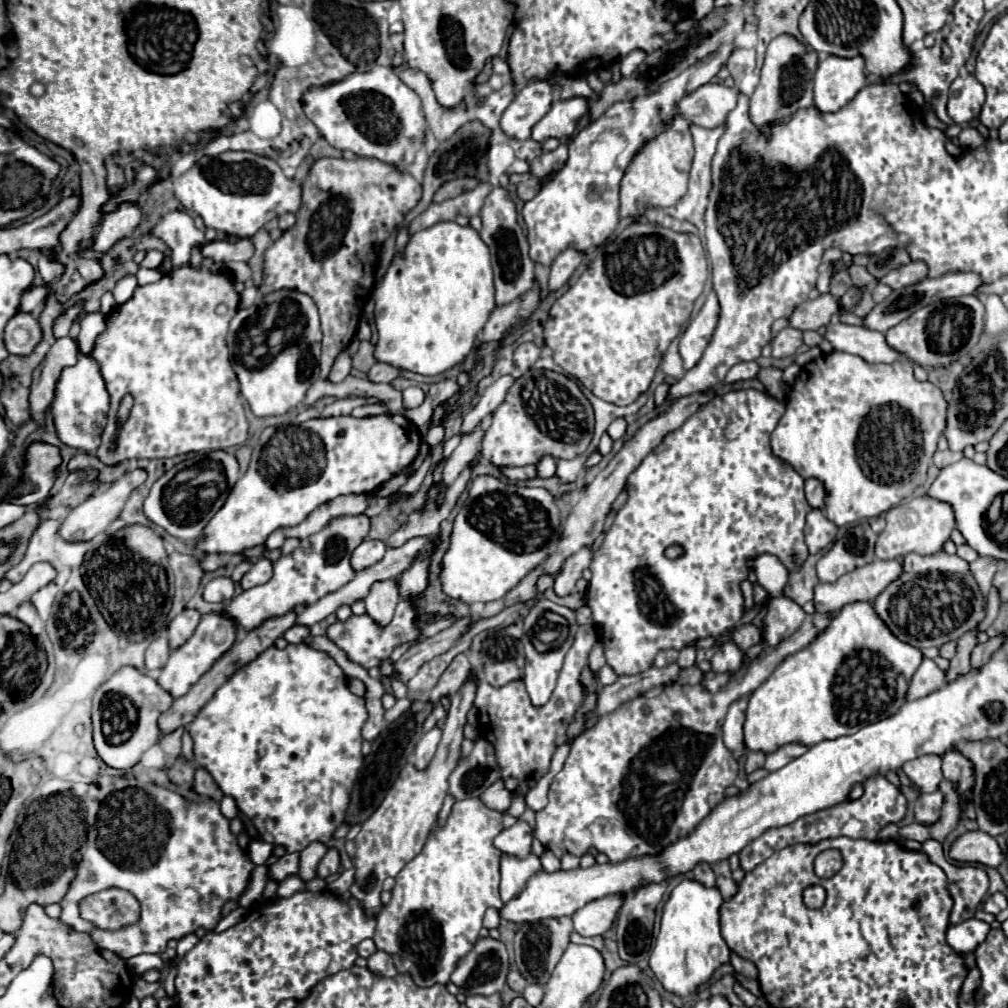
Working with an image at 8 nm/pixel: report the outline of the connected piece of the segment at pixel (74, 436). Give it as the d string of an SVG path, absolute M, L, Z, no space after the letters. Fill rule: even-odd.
M79 355L77 365L63 369L63 375L61 375L61 379L57 383L57 391L55 391L55 401L51 405L59 439L71 447L83 449L93 455L101 443L101 435L107 425L109 399L111 397L105 387L99 363L91 357Z

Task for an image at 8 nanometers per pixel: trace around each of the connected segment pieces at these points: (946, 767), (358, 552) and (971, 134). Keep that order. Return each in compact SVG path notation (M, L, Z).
M947 751L947 755L943 755L943 777L951 779L955 783L955 787L959 787L959 793L963 795L963 803L965 803L967 793L973 785L971 761L967 757L959 755L957 751Z
M369 539L363 541L351 555L351 567L355 571L361 571L375 565L385 555L385 549L387 545L383 541L369 541Z
M970 126L961 130L958 140L963 149L975 149L985 142L978 130Z

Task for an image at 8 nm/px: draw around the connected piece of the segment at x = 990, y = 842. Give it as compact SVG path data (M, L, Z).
M967 831L951 843L949 857L959 863L981 863L997 867L1003 861L1003 853L997 841L983 831Z

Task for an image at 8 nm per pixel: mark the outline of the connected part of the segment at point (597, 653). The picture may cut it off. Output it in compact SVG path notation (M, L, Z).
M599 643L591 649L591 653L589 653L589 669L595 673L595 677L597 677L597 673L599 673L599 669L605 665L605 659L603 659L603 647L599 647Z

